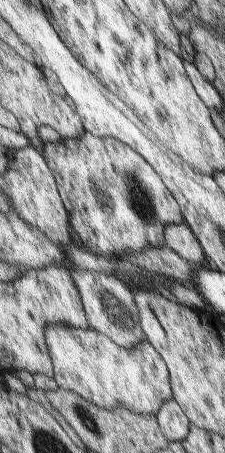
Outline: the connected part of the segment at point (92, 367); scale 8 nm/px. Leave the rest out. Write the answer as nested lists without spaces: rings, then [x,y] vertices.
[[[52,324],[46,326],[46,340],[54,362],[53,378],[59,387],[74,391],[98,407],[114,409],[126,405],[134,413],[152,415],[173,399],[169,369],[148,339],[140,341],[134,349],[124,349],[99,330]]]

